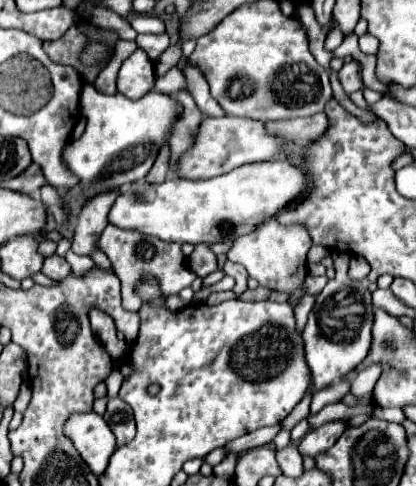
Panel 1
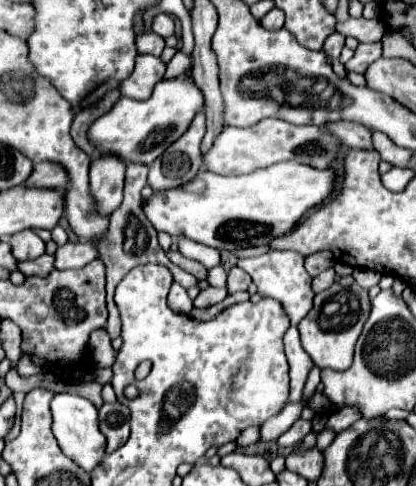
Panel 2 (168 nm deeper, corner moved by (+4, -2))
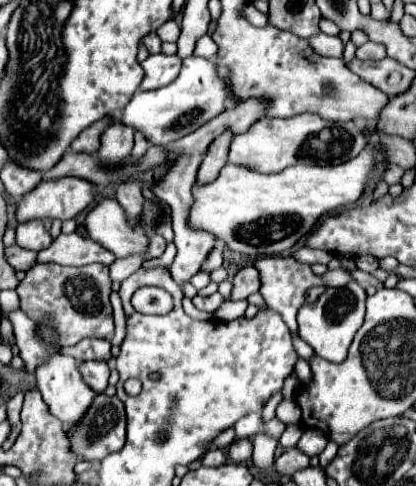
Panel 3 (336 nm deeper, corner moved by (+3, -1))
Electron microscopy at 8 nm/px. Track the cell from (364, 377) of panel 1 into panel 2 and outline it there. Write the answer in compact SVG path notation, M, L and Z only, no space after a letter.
M346 407L344 411L336 411L328 417L326 427L332 429L334 433L340 433L344 429L348 429L356 419L360 419L360 415L356 415L356 411L352 411L352 407Z

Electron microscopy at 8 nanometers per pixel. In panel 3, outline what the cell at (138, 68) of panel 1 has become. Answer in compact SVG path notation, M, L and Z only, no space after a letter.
M155 54L155 56L147 56L147 60L141 62L141 68L145 70L141 90L157 90L177 78L181 70L181 60L177 56Z

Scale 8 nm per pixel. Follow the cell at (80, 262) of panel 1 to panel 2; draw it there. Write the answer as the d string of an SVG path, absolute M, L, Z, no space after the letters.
M66 243L58 247L54 267L56 269L80 269L98 259L98 249L92 243Z

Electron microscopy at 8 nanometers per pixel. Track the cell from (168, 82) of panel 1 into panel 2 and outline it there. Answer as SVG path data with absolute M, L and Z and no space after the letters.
M178 51L174 57L172 57L172 61L168 63L168 71L166 71L166 79L172 79L172 77L176 77L176 75L182 75L186 69L190 69L192 67L192 57L190 55L186 55L186 53L182 53L182 51Z

